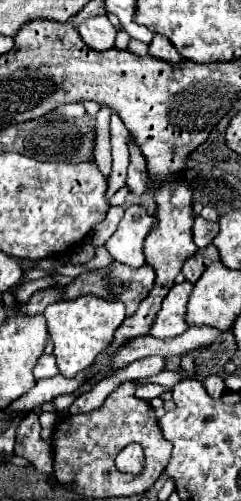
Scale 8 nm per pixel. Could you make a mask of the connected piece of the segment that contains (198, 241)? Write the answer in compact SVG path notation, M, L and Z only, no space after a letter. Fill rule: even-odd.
M196 216L196 218L194 218L194 226L192 226L194 244L196 244L198 248L208 246L208 244L212 242L212 238L216 236L216 230L218 230L216 222L208 222L208 220L204 220L202 216Z

